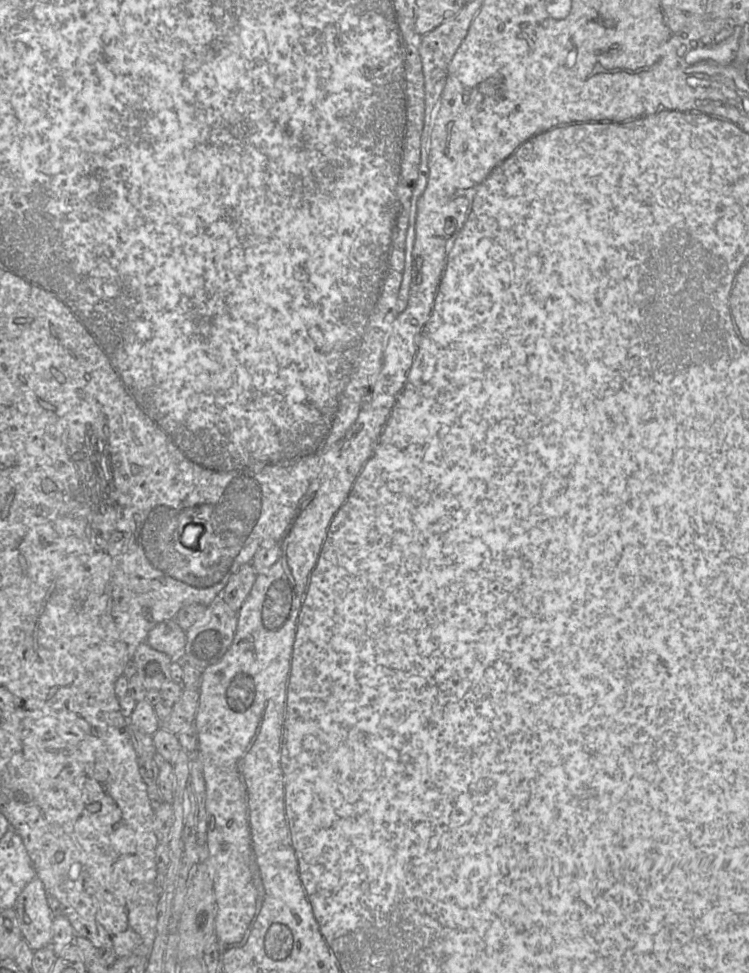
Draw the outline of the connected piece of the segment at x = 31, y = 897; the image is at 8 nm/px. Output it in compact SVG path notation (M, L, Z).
M40 878L31 880L16 899L14 909L25 939L33 951L45 948L52 940L54 917L47 903L47 891Z

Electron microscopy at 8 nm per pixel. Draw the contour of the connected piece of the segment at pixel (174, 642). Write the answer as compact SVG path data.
M170 619L152 628L146 642L153 649L165 653L174 660L180 660L186 643L186 633L174 619Z

